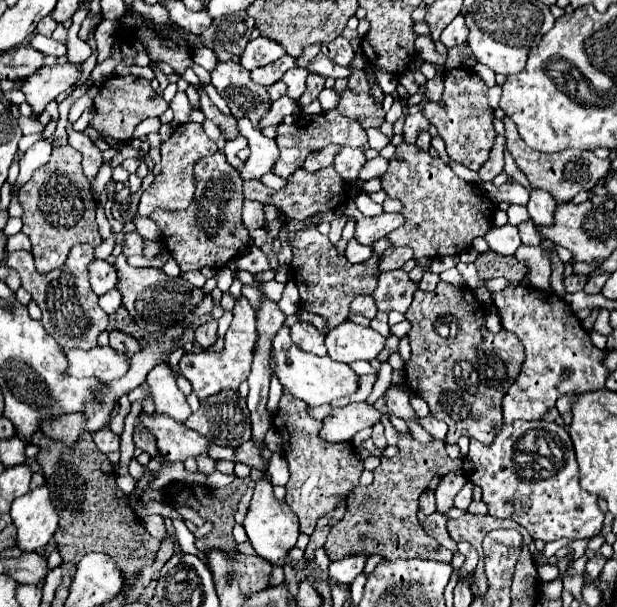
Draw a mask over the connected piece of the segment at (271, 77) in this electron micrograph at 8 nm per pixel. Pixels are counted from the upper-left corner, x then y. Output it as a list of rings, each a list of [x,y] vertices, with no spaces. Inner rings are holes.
[[[286,54],[286,56],[282,56],[280,60],[276,60],[276,62],[268,64],[268,66],[262,66],[262,68],[252,70],[252,80],[258,82],[258,84],[262,84],[262,86],[270,86],[270,84],[278,82],[278,80],[284,76],[286,70],[294,68],[294,66],[296,66],[296,60],[298,60],[298,58]]]

